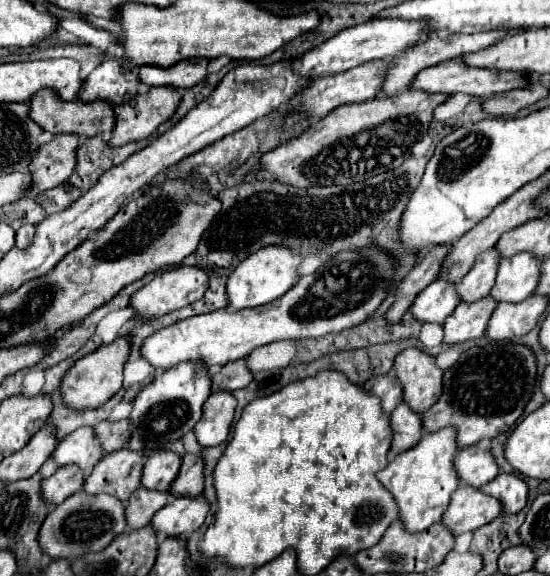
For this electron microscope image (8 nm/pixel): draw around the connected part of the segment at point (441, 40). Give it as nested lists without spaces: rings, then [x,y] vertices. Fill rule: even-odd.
[[[521,28],[519,30],[511,30],[511,32],[477,32],[473,36],[465,36],[465,34],[431,34],[429,38],[425,38],[421,44],[413,46],[409,52],[405,52],[405,56],[397,56],[393,58],[393,68],[389,68],[389,76],[385,78],[385,84],[383,84],[383,94],[385,96],[397,96],[399,92],[407,90],[413,82],[413,78],[433,66],[433,64],[439,64],[439,62],[445,62],[445,60],[453,60],[453,58],[461,58],[465,54],[471,54],[471,52],[477,52],[477,50],[483,50],[483,48],[489,48],[491,44],[497,44],[501,42],[505,36],[509,34],[515,34],[515,32],[523,32]]]

